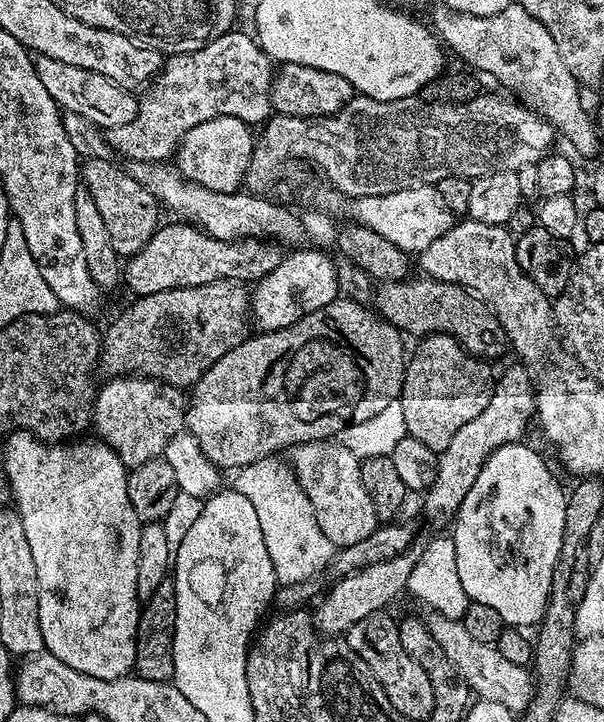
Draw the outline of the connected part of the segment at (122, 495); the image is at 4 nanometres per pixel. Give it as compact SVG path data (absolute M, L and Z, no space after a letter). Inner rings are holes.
M17 430L8 433L8 439L3 441L4 448L4 464L2 471L8 475L8 483L10 485L10 496L14 501L15 511L19 512L22 518L22 526L26 526L26 542L30 542L30 554L34 554L34 570L38 570L38 622L42 626L42 638L47 652L54 654L54 658L58 658L62 662L66 662L66 666L74 666L74 670L82 670L82 674L90 674L90 678L106 678L113 680L114 678L122 678L129 675L136 667L136 631L138 630L138 622L140 621L140 609L142 602L136 596L138 590L138 542L140 541L140 529L142 522L138 518L138 514L134 514L134 506L130 506L130 494L128 493L128 473L129 469L125 468L124 463L118 458L118 454L109 444L97 442L95 439L84 440L79 442L45 442L36 439L31 432Z

